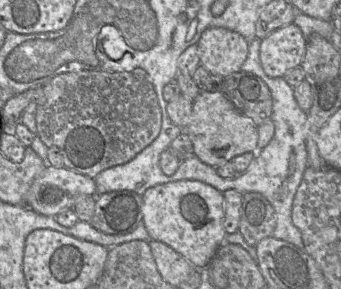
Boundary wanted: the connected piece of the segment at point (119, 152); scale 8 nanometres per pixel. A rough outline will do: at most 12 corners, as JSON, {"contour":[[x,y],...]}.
{"contour":[[148,73],[37,89],[37,135],[94,179],[160,133]]}

